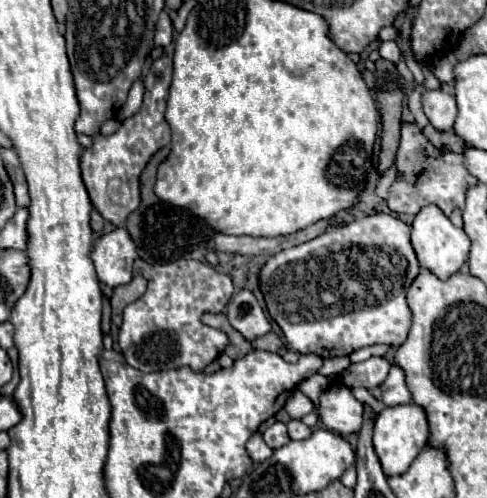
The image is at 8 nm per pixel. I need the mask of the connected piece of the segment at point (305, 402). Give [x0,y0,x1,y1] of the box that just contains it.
[286,390,314,420]

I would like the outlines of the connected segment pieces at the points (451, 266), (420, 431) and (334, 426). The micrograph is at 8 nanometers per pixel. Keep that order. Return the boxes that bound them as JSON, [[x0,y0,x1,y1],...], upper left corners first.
[[412,204,470,280],[374,404,430,476],[318,382,364,436]]

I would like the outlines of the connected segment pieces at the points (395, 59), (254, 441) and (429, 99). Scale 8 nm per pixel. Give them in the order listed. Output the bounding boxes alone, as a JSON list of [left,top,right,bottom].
[[380,42,402,64],[246,432,274,462],[422,90,458,132]]

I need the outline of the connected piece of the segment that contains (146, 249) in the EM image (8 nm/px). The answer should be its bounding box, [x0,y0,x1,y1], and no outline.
[126,146,210,264]

